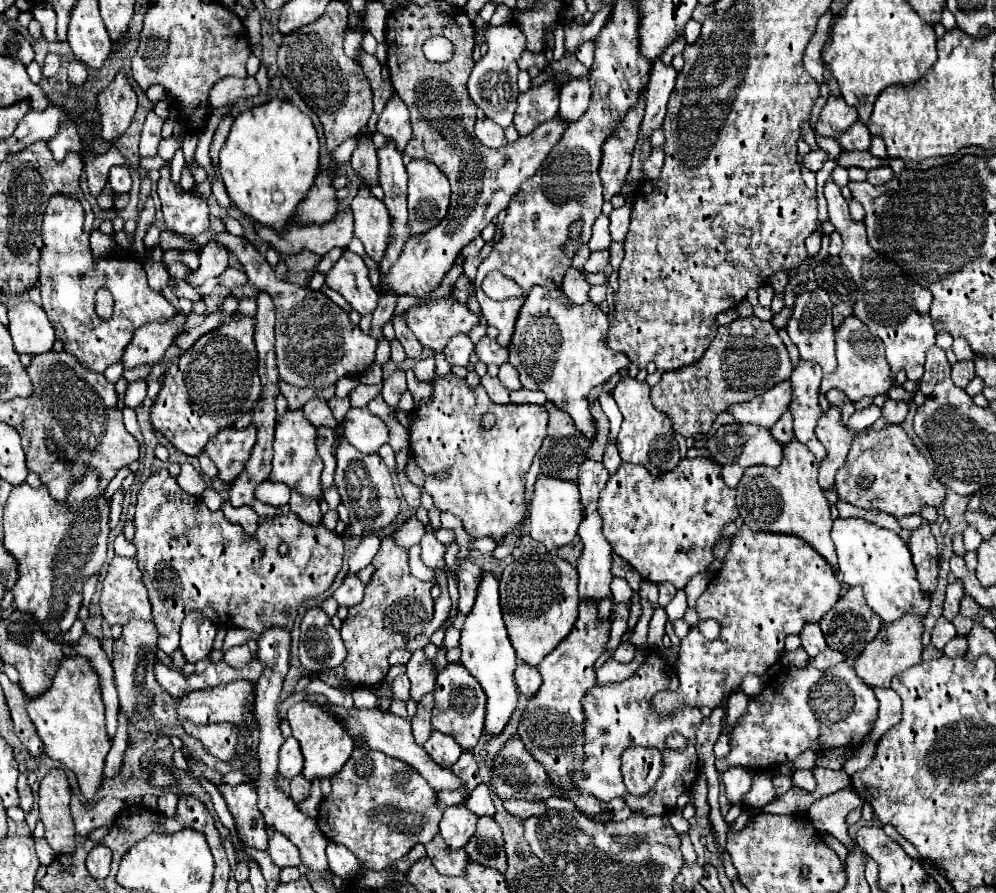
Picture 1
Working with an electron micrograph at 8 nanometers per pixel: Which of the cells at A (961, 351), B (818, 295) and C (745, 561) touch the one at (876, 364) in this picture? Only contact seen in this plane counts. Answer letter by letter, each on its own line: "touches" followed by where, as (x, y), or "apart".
A: apart
B: touches (834, 353)
C: apart

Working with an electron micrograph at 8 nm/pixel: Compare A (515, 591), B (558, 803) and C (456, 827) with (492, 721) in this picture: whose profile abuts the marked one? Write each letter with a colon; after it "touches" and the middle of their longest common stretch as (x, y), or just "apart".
A: touches (504, 622)
B: apart
C: apart

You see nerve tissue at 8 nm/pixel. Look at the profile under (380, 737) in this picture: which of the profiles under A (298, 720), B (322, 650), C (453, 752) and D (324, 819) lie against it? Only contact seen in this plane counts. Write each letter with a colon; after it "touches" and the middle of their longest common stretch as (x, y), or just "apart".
A: touches (333, 714)
B: apart
C: touches (432, 759)
D: touches (406, 763)

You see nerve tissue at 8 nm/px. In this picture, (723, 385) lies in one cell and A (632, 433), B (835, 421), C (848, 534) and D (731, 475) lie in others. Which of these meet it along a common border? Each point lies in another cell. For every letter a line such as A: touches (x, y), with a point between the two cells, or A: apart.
A: touches (662, 411)
B: apart
C: apart
D: apart

